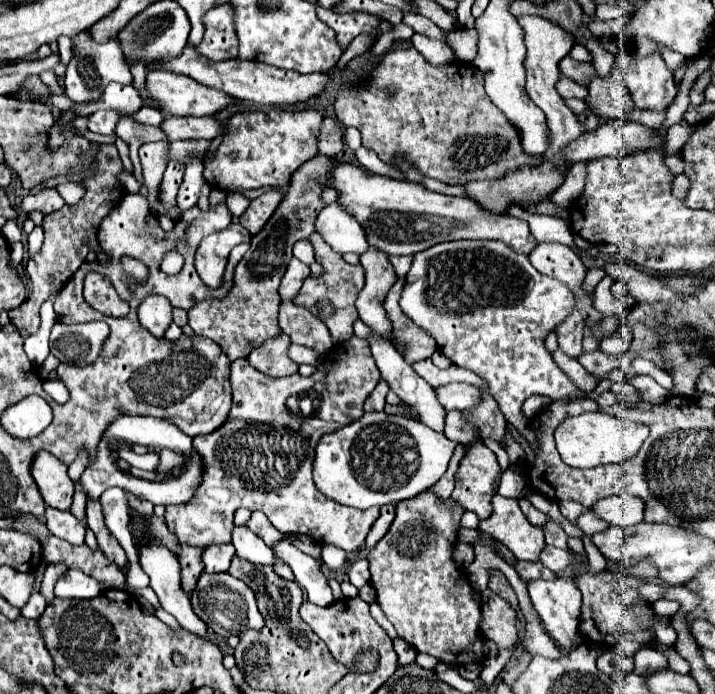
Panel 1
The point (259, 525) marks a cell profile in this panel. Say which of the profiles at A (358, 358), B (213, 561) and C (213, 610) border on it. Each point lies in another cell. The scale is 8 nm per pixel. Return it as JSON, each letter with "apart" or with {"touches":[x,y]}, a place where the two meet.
{"A":{"touches":[269,520]},"B":"apart","C":"apart"}

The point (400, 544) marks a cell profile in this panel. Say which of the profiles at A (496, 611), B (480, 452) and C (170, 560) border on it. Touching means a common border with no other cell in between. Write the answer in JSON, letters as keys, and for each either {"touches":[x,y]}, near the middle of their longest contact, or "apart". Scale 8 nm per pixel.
{"A":{"touches":[481,622]},"B":{"touches":[458,503]},"C":"apart"}

